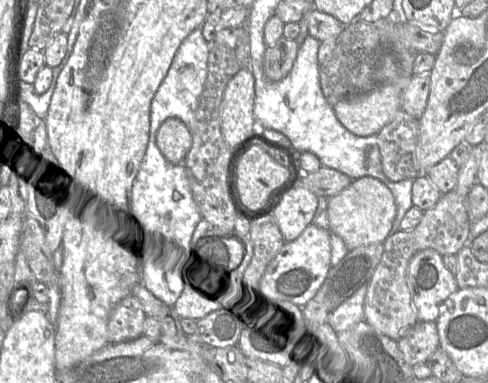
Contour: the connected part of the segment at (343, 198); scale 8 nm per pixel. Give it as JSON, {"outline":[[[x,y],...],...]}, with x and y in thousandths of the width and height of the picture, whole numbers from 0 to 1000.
{"outline":[[[754,460],[721,473],[715,488],[674,517],[672,527],[674,601],[699,619],[715,653],[787,634],[801,611],[811,559],[803,501],[781,473]]]}

